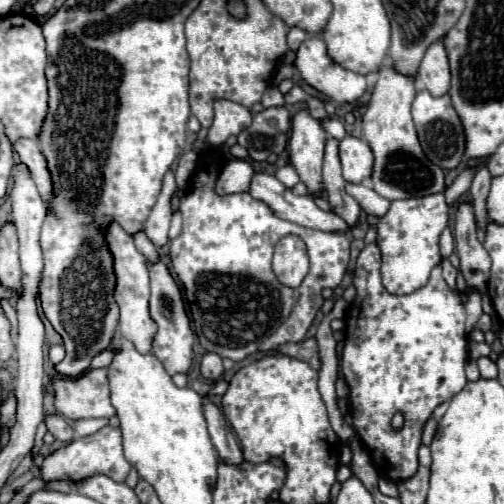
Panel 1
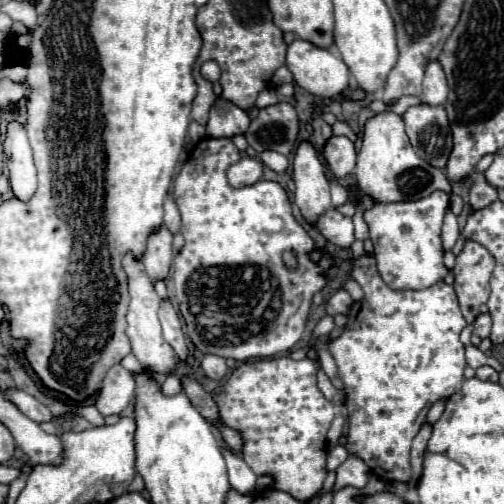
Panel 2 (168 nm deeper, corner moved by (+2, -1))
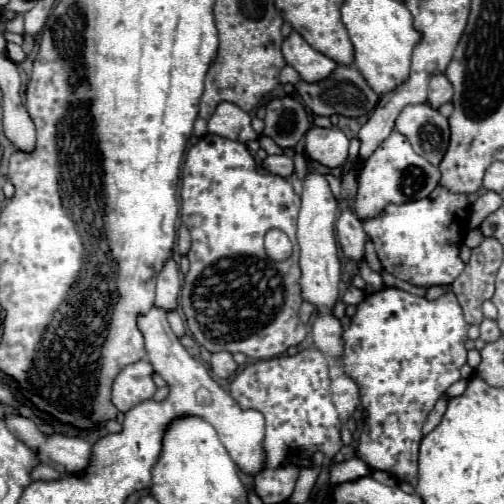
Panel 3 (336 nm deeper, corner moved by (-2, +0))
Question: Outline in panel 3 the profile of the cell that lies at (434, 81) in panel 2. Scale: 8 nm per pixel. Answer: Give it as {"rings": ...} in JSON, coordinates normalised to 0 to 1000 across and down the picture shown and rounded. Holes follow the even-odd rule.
{"rings":[[[883,145],[855,153],[855,165],[851,165],[851,204],[855,204],[855,212],[871,216],[879,204],[891,204],[895,192],[899,192],[899,169],[883,153]]]}

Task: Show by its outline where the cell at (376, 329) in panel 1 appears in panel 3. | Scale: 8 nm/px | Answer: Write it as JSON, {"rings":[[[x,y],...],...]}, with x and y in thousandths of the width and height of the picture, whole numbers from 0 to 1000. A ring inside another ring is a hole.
{"rings":[[[760,569],[708,605],[696,649],[681,661],[677,720],[685,744],[712,764],[716,804],[728,817],[704,903],[736,931],[827,962],[835,847],[867,792],[915,752],[915,728],[927,720],[927,653],[931,641],[903,581],[851,597]]]}

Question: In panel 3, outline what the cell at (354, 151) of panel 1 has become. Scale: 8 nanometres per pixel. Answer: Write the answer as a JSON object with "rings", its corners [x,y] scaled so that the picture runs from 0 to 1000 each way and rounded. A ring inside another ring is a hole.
{"rings":[[[617,252],[609,260],[605,296],[617,315],[633,319],[653,335],[669,335],[688,323],[692,276],[673,252],[657,252],[657,256]]]}

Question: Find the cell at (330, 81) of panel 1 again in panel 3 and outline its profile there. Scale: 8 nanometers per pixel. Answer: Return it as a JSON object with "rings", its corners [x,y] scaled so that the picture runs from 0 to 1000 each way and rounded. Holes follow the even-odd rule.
{"rings":[[[585,62],[562,81],[562,113],[565,113],[569,129],[577,129],[597,149],[597,157],[609,165],[649,157],[669,133],[669,125],[661,117],[625,101]]]}

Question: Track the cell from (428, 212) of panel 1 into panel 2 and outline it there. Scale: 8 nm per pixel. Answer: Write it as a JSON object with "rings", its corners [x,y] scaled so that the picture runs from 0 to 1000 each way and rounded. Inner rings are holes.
{"rings":[[[859,381],[819,401],[744,405],[724,417],[720,433],[732,448],[732,468],[744,488],[744,516],[756,552],[784,575],[839,575],[879,556],[891,536],[879,524],[875,444],[883,417],[891,413],[895,385]]]}

